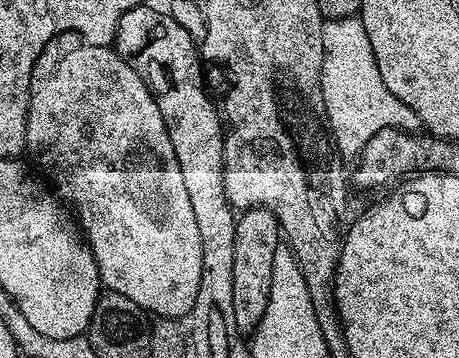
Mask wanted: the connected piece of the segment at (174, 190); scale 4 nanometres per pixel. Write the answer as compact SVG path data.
M65 31L52 37L52 41L44 45L40 57L36 57L36 65L32 69L30 104L26 114L26 148L32 147L38 152L43 167L50 171L50 175L61 184L62 192L73 200L74 206L82 213L87 230L85 239L95 255L101 286L107 291L120 293L120 297L128 297L128 301L136 301L136 305L140 305L151 316L176 320L181 320L182 315L189 316L196 305L196 289L200 289L200 229L196 225L196 213L192 213L192 200L188 197L187 186L184 185L184 173L180 173L180 161L176 161L176 149L172 149L170 131L164 125L164 117L148 85L139 77L136 69L125 63L117 50L85 42L75 31Z

